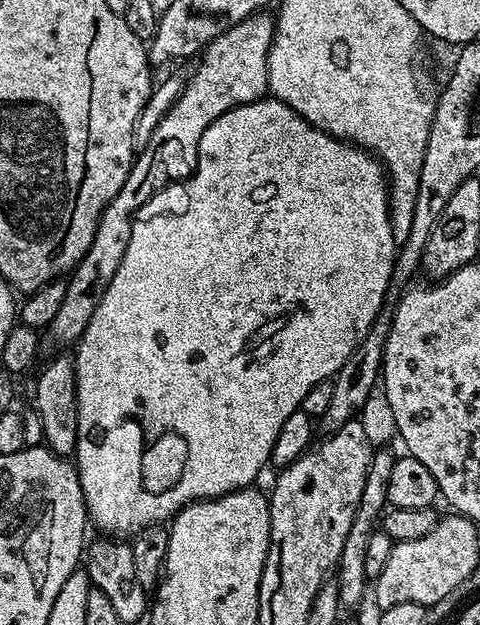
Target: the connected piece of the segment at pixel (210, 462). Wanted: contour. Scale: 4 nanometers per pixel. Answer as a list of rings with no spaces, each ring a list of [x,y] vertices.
[[[265,96],[259,102],[247,102],[241,106],[236,106],[232,110],[227,110],[218,120],[206,128],[206,132],[200,138],[199,146],[195,147],[196,171],[192,174],[192,179],[188,182],[188,207],[184,214],[176,218],[176,222],[140,222],[133,221],[130,232],[130,244],[126,244],[126,256],[122,256],[122,264],[118,264],[118,272],[114,272],[114,280],[110,280],[110,288],[106,288],[106,296],[102,296],[102,304],[94,308],[94,316],[90,316],[90,324],[86,324],[86,332],[82,332],[79,342],[75,343],[74,361],[76,364],[76,399],[78,400],[78,444],[74,455],[74,465],[80,483],[82,484],[82,496],[88,509],[88,517],[93,527],[97,526],[100,532],[108,536],[132,536],[136,531],[147,526],[164,524],[169,521],[183,506],[188,506],[192,502],[199,502],[205,498],[221,498],[224,494],[229,494],[235,490],[243,490],[251,487],[252,482],[264,470],[264,465],[269,465],[274,440],[278,440],[278,432],[282,432],[282,424],[286,424],[286,416],[290,416],[300,409],[302,396],[310,392],[310,388],[319,382],[329,381],[339,370],[342,364],[358,348],[358,344],[367,336],[369,328],[376,322],[376,317],[382,313],[385,307],[384,296],[390,291],[392,283],[392,270],[396,266],[396,255],[398,244],[392,235],[392,225],[388,215],[388,179],[383,165],[373,155],[366,150],[361,150],[359,146],[345,142],[342,138],[335,138],[326,132],[322,132],[317,126],[311,124],[294,108],[290,108],[278,99]]]

